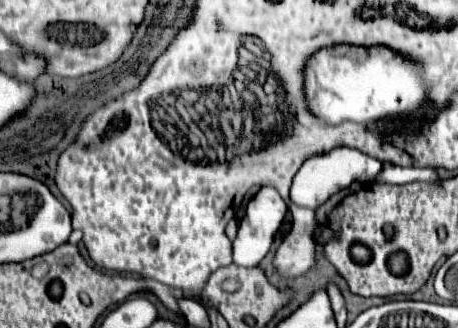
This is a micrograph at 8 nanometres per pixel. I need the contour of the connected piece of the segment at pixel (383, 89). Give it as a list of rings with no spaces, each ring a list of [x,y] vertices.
[[[333,47],[333,51],[321,51],[309,59],[309,67],[305,69],[305,95],[309,109],[313,115],[317,115],[325,123],[343,123],[343,121],[355,121],[355,123],[369,123],[385,117],[395,115],[409,115],[411,111],[419,109],[421,105],[429,103],[427,87],[423,85],[419,73],[415,71],[415,65],[407,61],[405,57],[397,55],[395,51],[389,51],[385,47]]]

